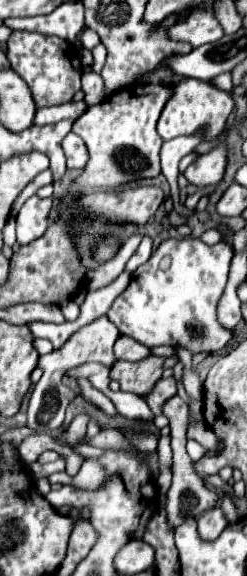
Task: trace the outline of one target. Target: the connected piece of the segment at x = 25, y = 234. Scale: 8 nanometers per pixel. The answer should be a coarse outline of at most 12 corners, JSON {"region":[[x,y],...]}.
{"region":[[31,196],[17,214],[17,244],[49,228],[51,198]]}

